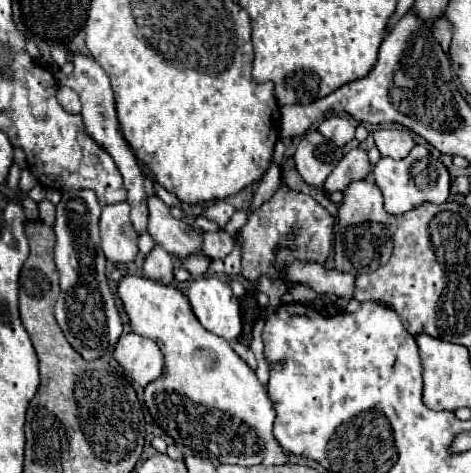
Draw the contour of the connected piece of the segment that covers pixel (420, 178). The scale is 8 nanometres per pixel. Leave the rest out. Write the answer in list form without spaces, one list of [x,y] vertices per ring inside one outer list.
[[[414,146],[412,152],[406,158],[402,158],[402,160],[380,158],[378,164],[374,166],[372,174],[374,174],[374,180],[376,180],[378,188],[384,194],[386,212],[394,214],[394,216],[400,216],[402,212],[408,212],[408,210],[420,206],[422,202],[442,204],[450,196],[448,170],[438,158],[428,156],[428,148],[426,146]]]

